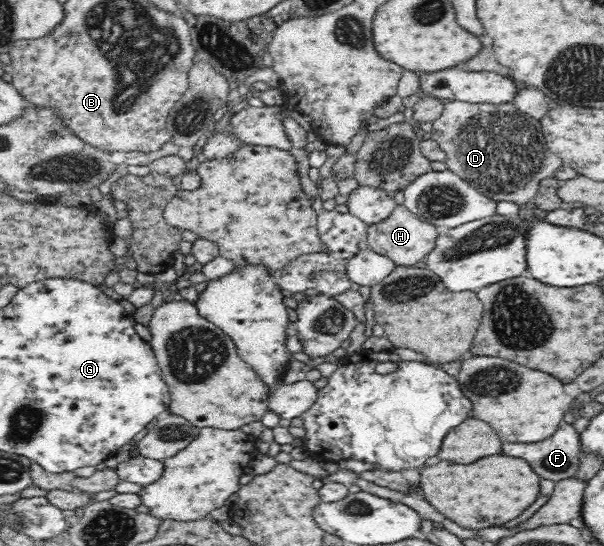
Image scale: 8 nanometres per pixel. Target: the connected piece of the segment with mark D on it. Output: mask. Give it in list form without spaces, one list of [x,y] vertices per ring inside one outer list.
[[[450,101],[444,106],[442,115],[432,124],[434,131],[431,137],[445,153],[446,168],[496,203],[505,200],[519,207],[526,204],[534,198],[539,182],[553,177],[555,170],[563,165],[562,160],[547,148],[540,120],[518,109],[513,102],[494,105]]]

